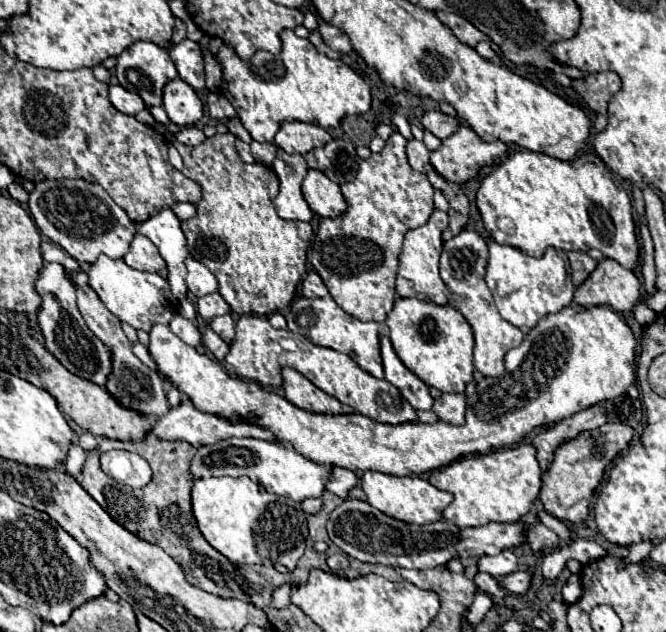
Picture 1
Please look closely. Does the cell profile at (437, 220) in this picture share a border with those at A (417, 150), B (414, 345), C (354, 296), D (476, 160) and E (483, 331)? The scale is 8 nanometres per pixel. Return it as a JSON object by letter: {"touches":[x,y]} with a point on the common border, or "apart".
{"A":"apart","B":{"touches":[422,300]},"C":{"touches":[401,248]},"D":"apart","E":{"touches":[440,275]}}

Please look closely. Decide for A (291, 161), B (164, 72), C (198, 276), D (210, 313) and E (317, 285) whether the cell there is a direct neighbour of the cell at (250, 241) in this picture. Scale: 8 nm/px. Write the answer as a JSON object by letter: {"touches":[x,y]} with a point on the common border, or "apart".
{"A":{"touches":[276,196]},"B":"apart","C":{"touches":[208,268]},"D":{"touches":[225,301]},"E":{"touches":[302,279]}}

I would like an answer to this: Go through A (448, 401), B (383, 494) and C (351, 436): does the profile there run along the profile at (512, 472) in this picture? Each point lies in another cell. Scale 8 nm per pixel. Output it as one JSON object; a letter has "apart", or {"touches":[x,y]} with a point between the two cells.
{"A":"apart","B":{"touches":[442,490]},"C":{"touches":[473,454]}}

